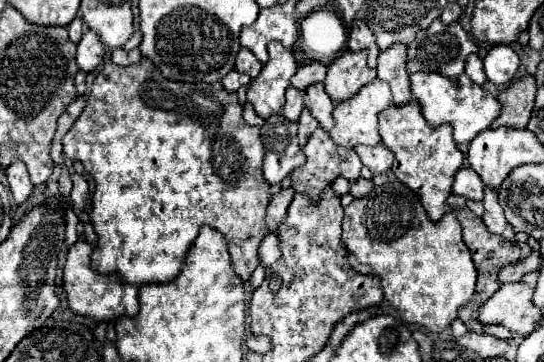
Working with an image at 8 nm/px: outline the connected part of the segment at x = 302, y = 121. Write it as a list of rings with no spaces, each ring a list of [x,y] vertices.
[[[303,109],[301,111],[301,117],[299,117],[299,145],[303,147],[307,143],[307,139],[311,137],[311,133],[319,127],[317,119],[313,119],[313,115],[309,113],[309,109]]]

